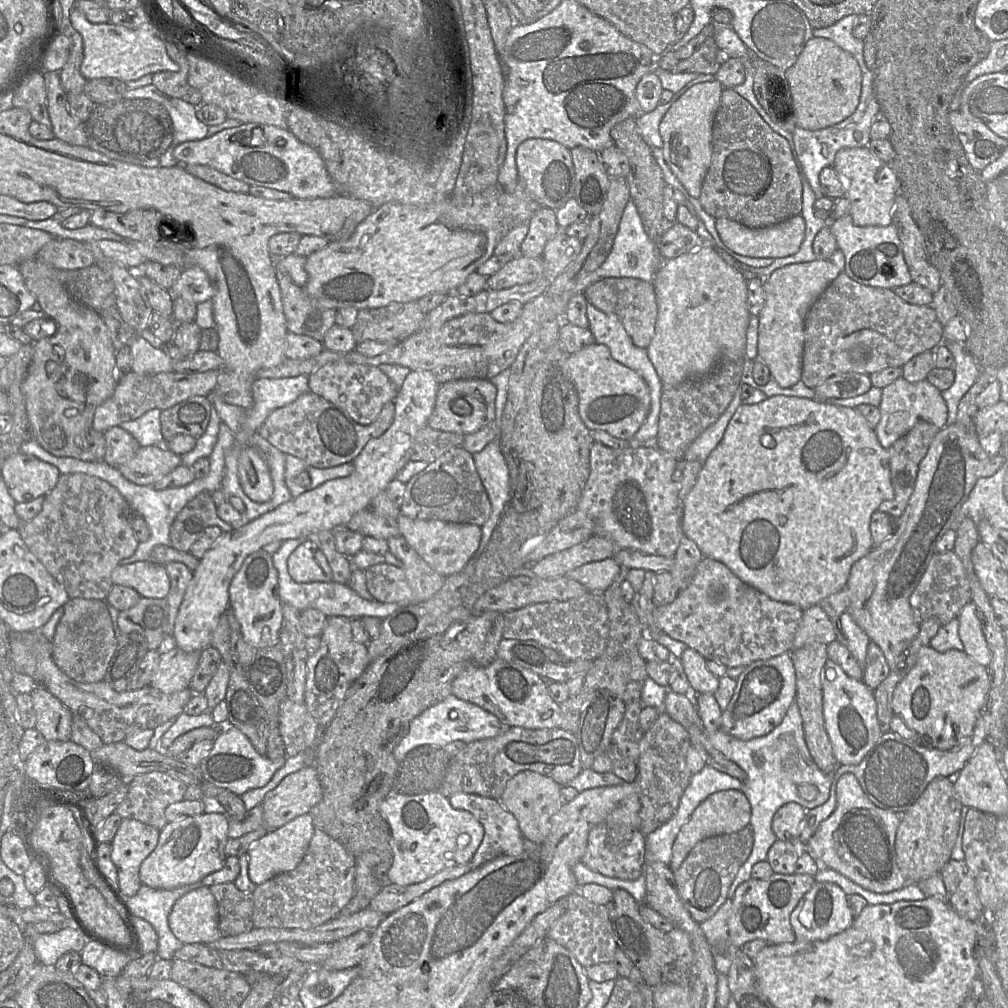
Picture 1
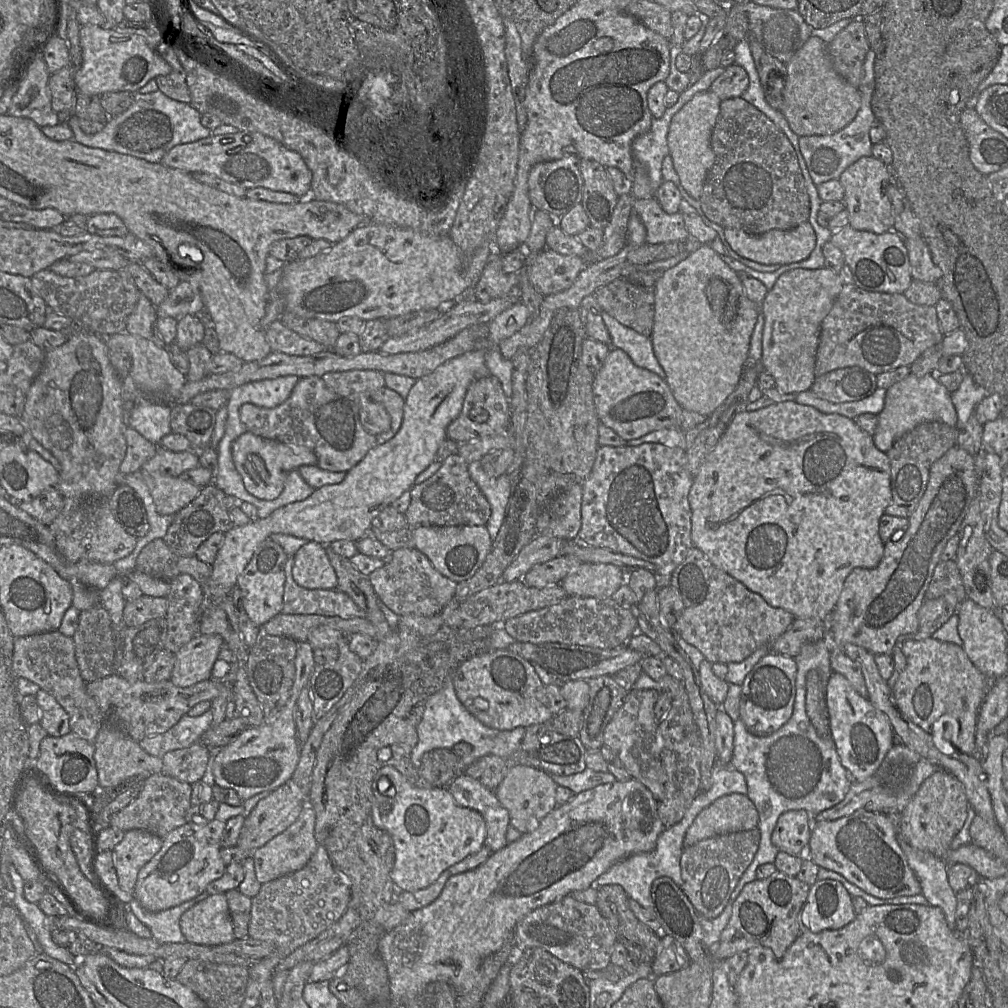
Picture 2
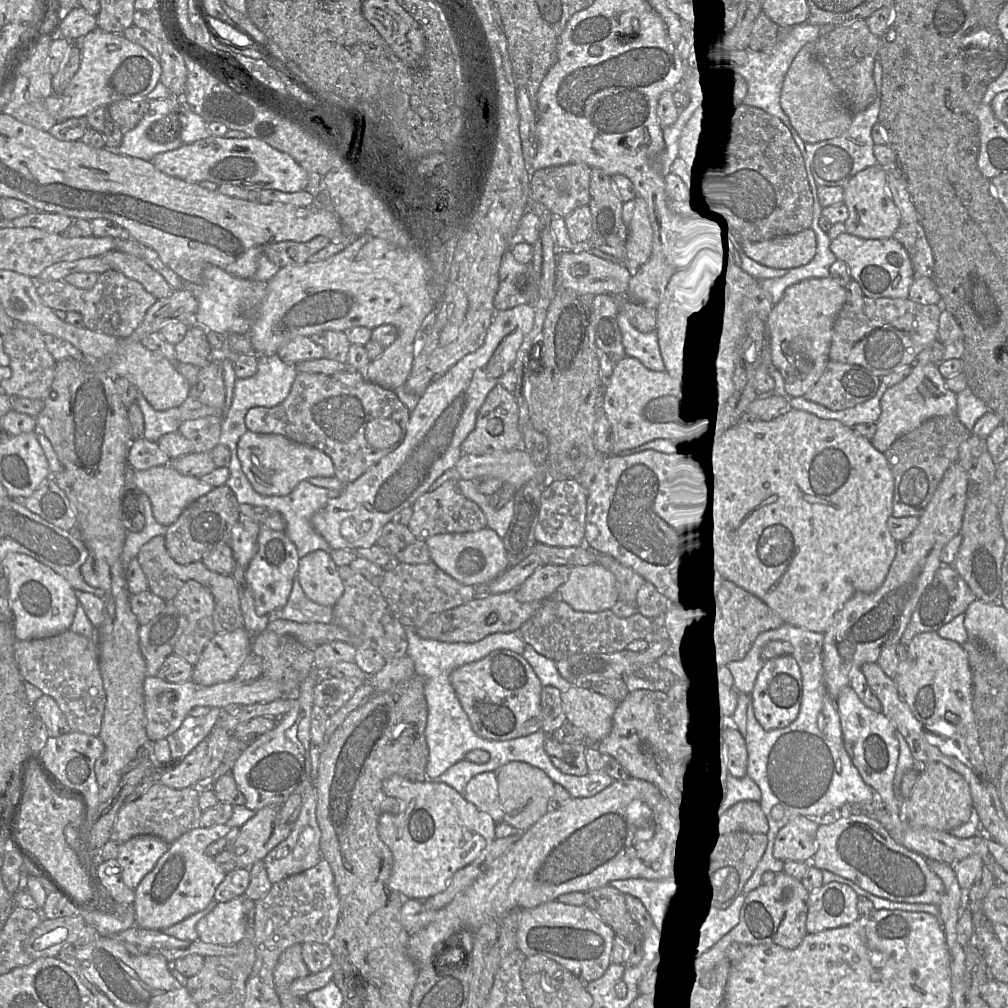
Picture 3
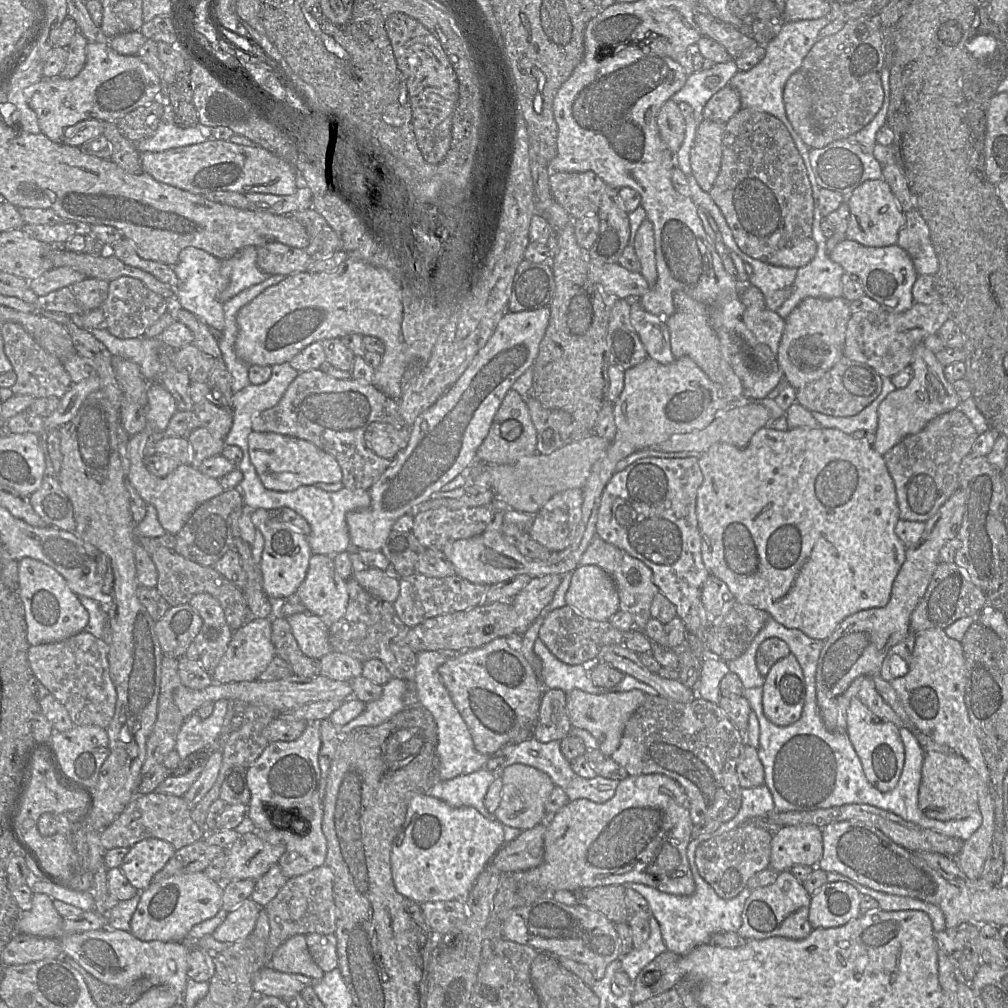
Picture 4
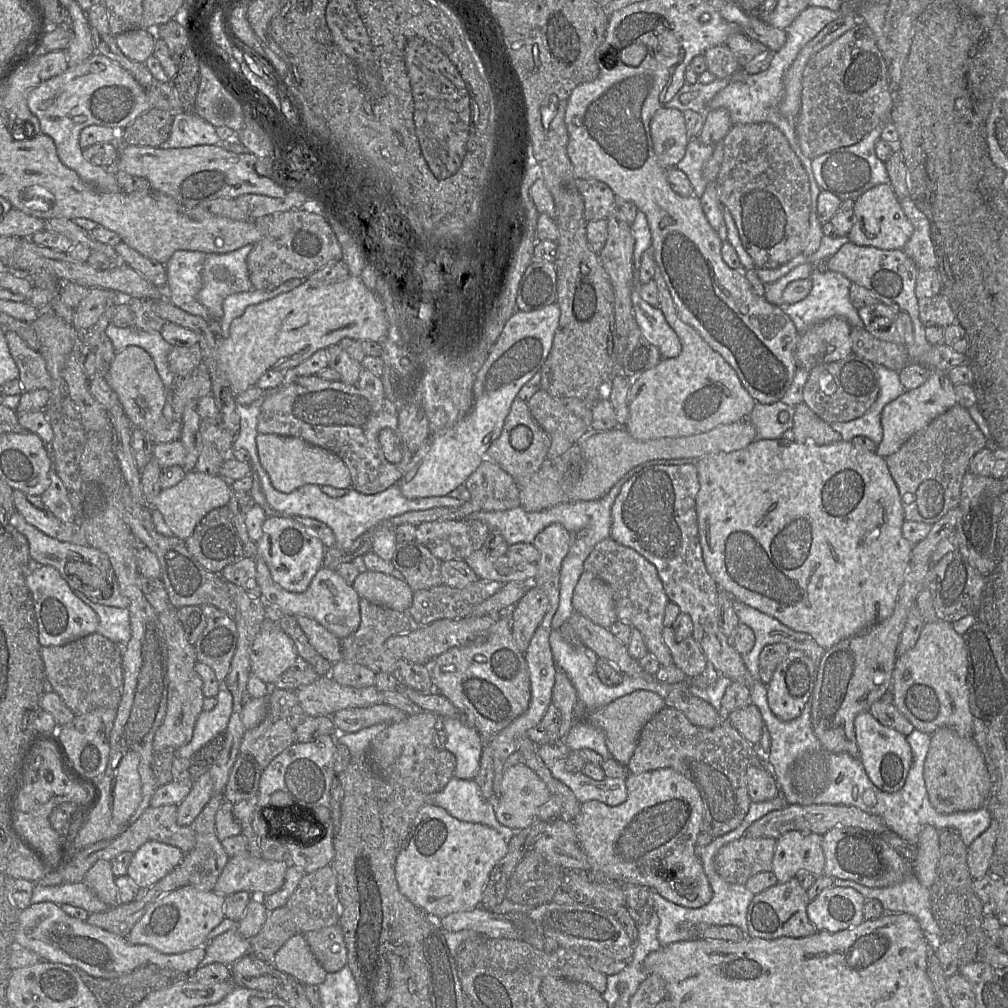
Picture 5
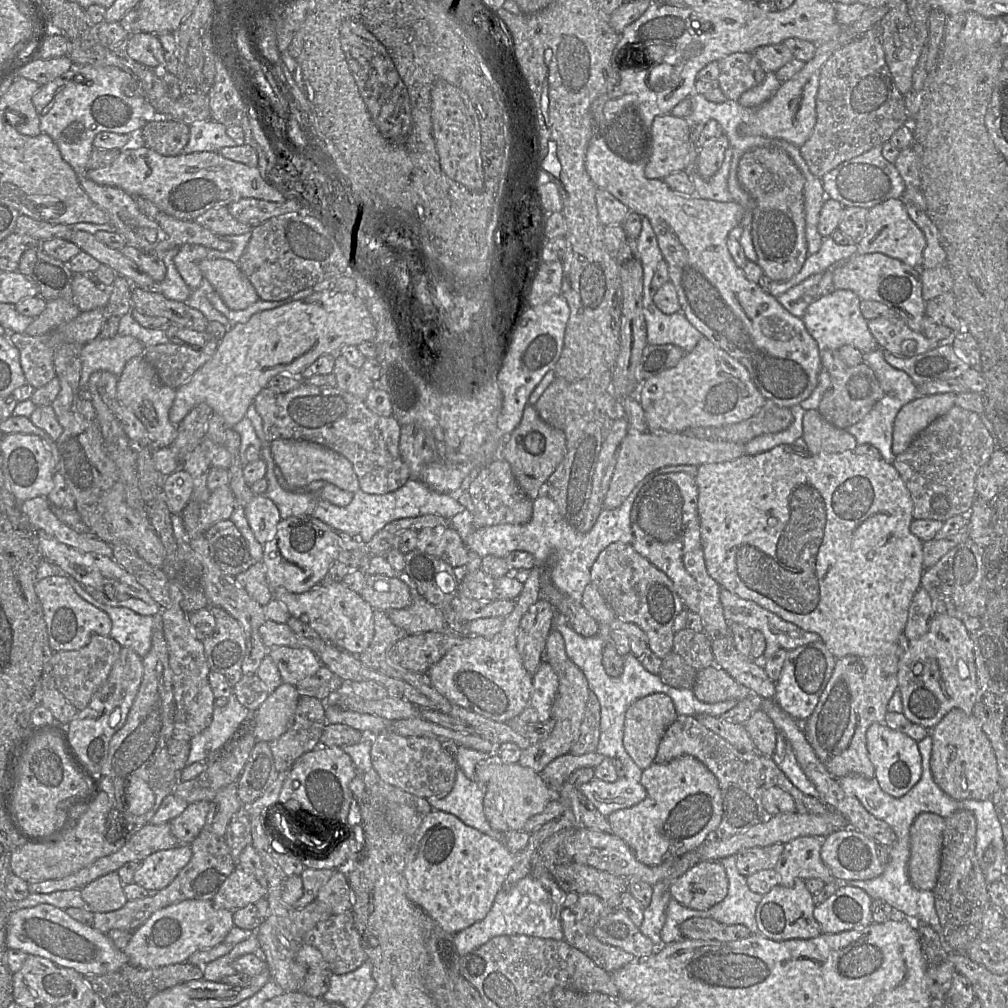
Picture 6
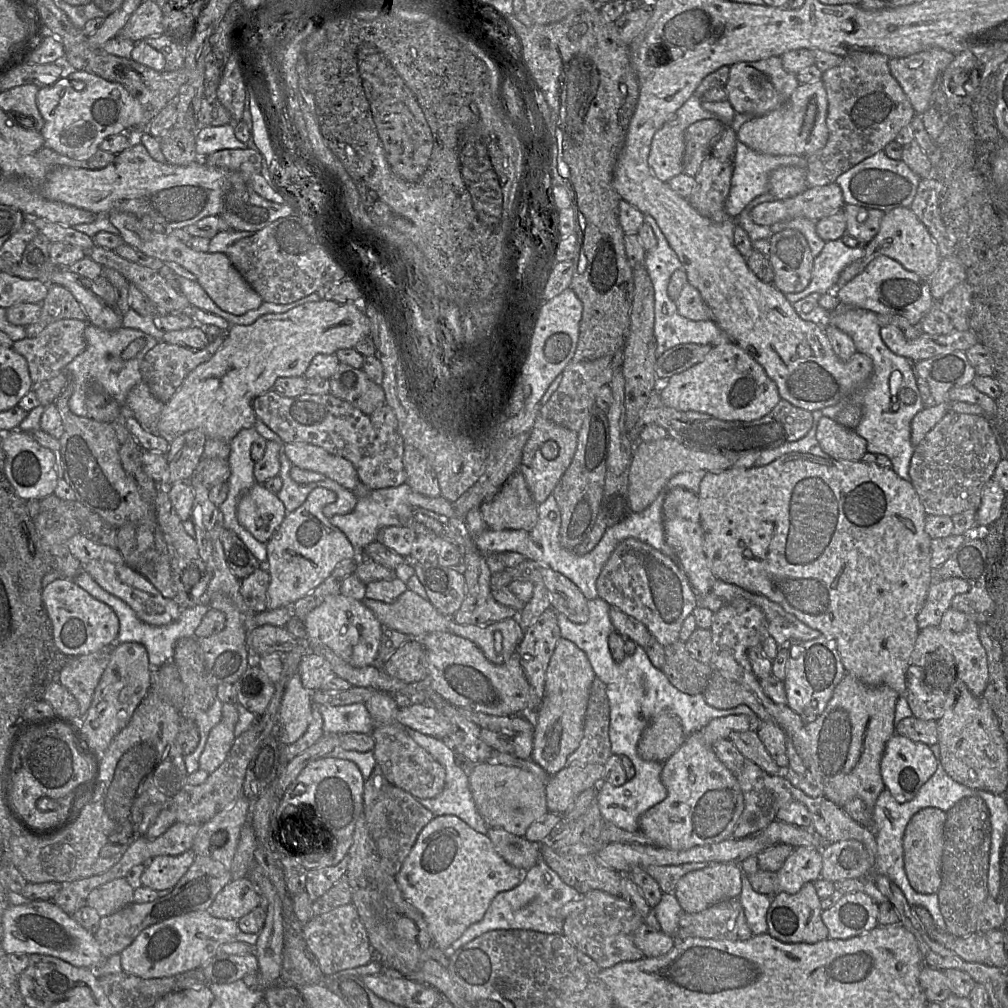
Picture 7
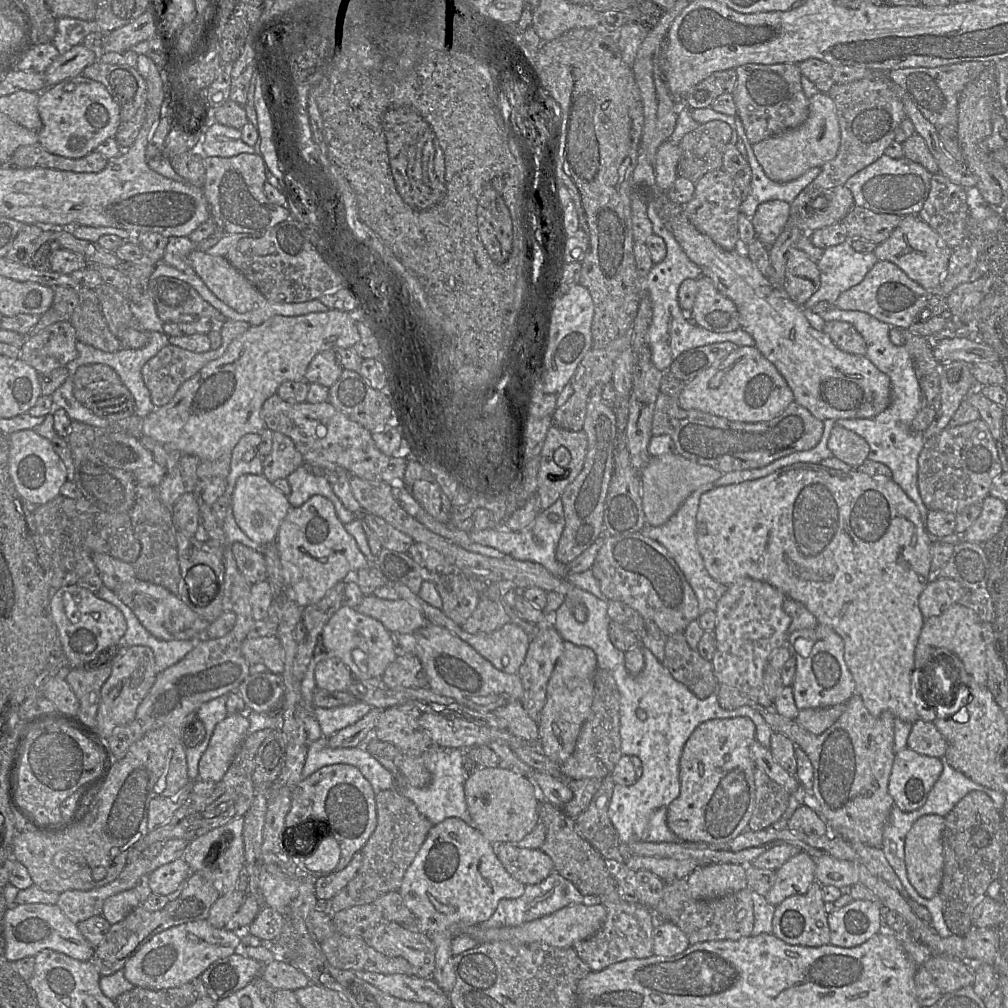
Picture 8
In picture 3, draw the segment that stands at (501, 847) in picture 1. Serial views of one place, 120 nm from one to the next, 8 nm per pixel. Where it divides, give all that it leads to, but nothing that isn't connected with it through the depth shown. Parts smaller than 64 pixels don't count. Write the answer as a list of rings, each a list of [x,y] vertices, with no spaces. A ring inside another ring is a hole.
[[[482,772],[474,776],[466,785],[463,797],[490,815],[497,824],[504,820],[496,772]]]

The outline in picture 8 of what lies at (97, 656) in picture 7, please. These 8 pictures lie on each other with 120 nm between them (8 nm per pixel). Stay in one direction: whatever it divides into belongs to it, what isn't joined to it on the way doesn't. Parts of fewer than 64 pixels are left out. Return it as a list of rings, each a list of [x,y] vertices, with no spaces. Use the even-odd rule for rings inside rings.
[[[111,665],[96,668],[71,668],[66,682],[79,701],[77,715],[86,724],[95,727],[101,699],[101,688],[111,674]]]

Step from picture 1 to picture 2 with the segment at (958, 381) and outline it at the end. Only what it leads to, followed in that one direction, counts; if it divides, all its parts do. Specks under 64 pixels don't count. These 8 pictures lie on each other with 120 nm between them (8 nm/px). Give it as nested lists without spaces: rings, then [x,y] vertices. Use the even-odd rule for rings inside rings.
[[[964,373],[959,387],[950,393],[957,414],[955,427],[958,430],[964,428],[970,416],[975,413],[976,406],[988,395],[988,391],[977,385],[968,373]]]

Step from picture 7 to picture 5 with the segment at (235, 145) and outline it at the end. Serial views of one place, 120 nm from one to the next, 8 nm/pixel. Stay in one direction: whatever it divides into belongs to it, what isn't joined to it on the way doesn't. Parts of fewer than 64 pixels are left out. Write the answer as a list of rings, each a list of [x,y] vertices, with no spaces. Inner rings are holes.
[[[196,113],[175,114],[170,136],[160,147],[173,149],[199,145],[224,146],[216,128]]]

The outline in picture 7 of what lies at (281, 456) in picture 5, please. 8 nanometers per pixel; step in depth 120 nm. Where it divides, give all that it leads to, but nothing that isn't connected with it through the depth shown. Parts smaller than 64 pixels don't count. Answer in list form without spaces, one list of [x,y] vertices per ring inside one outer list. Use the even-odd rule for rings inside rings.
[[[286,443],[283,450],[293,466],[321,473],[350,491],[360,483],[357,471],[349,460],[321,447],[306,443]]]

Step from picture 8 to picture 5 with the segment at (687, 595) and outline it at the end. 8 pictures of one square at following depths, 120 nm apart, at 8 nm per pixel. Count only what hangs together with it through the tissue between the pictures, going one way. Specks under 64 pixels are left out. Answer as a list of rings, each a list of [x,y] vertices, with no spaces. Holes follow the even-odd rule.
[[[607,538],[595,545],[584,562],[584,570],[593,573],[610,587],[617,618],[630,624],[642,634],[648,653],[661,666],[674,664],[672,655],[662,638],[665,608],[670,601],[656,567],[634,549]]]

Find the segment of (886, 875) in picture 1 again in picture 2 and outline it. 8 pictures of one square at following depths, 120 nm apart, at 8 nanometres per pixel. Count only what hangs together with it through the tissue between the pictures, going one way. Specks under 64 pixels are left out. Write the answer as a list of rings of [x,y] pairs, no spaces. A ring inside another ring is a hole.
[[[857,810],[836,820],[816,823],[807,850],[816,865],[840,874],[874,897],[891,899],[921,894],[920,883],[898,842],[898,827],[889,815]]]

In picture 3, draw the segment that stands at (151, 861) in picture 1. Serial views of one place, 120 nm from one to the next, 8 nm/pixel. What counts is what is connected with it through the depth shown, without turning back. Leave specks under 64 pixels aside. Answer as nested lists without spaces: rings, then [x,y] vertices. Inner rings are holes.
[[[219,824],[210,828],[198,827],[183,834],[169,845],[167,852],[135,890],[136,898],[133,906],[136,926],[162,931],[209,905],[226,874],[216,865],[214,858],[206,854],[206,848],[224,837],[230,829],[228,824]]]

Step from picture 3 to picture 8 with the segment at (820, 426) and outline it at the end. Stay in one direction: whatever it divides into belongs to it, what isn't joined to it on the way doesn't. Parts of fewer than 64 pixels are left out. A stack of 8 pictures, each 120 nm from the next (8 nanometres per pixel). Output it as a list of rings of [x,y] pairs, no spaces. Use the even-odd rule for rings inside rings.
[[[796,462],[783,466],[762,478],[714,487],[700,497],[696,514],[696,539],[704,565],[710,576],[718,583],[729,586],[742,578],[766,582],[780,590],[786,598],[803,604],[815,616],[818,623],[829,626],[841,637],[844,641],[844,660],[853,676],[856,693],[861,696],[873,716],[889,711],[895,717],[910,724],[920,719],[910,698],[911,680],[915,669],[915,649],[925,622],[919,607],[919,597],[933,578],[931,576],[932,546],[933,540],[937,539],[933,539],[928,534],[917,505],[891,478],[869,476],[857,469],[842,472],[826,468],[822,464]]]

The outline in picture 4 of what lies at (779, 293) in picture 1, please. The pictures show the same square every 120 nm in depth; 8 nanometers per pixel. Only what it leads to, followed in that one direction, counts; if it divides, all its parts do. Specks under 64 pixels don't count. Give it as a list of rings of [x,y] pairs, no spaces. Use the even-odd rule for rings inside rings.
[[[808,297],[785,319],[785,328],[779,344],[777,362],[783,377],[795,390],[820,379],[843,356],[850,302],[844,297],[831,299]]]

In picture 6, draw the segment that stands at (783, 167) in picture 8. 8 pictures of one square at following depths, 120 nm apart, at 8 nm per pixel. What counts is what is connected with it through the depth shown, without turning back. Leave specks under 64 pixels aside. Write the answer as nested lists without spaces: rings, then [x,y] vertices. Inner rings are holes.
[[[828,42],[816,46],[814,57],[791,79],[781,82],[772,97],[756,108],[747,122],[740,124],[738,132],[743,136],[765,136],[786,140],[800,148],[810,137],[816,124],[816,96],[821,68],[840,42]]]

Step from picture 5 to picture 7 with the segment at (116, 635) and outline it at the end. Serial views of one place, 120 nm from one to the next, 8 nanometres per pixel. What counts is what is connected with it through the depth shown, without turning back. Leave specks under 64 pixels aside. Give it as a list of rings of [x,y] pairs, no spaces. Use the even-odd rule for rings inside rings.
[[[82,571],[73,581],[92,597],[107,604],[116,613],[119,619],[119,632],[116,643],[136,642],[142,644],[147,650],[149,663],[153,669],[158,669],[169,661],[172,661],[177,641],[186,637],[194,637],[195,630],[199,626],[203,616],[211,609],[209,605],[195,605],[182,608],[180,616],[176,621],[167,625],[152,626],[141,621],[132,608],[118,597],[104,590],[88,573]]]

